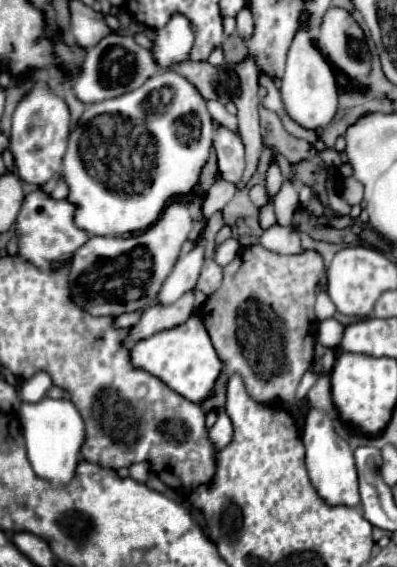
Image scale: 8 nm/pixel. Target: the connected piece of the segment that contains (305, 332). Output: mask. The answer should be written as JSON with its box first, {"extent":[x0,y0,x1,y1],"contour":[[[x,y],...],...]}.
{"extent":[200,245,324,413],"contour":[[[262,245],[244,247],[234,257],[234,261],[224,267],[222,287],[206,299],[200,311],[200,317],[212,337],[212,345],[218,353],[218,359],[222,361],[222,371],[214,383],[212,395],[200,403],[204,413],[216,411],[216,401],[226,399],[226,383],[234,373],[242,377],[248,395],[258,403],[274,405],[280,401],[282,403],[294,401],[296,387],[302,375],[314,363],[314,343],[316,343],[314,323],[316,321],[312,319],[310,313],[314,313],[318,279],[322,277],[322,273],[324,273],[324,263],[318,251],[304,249],[302,253],[296,253],[296,255],[280,255],[264,249]]]}

